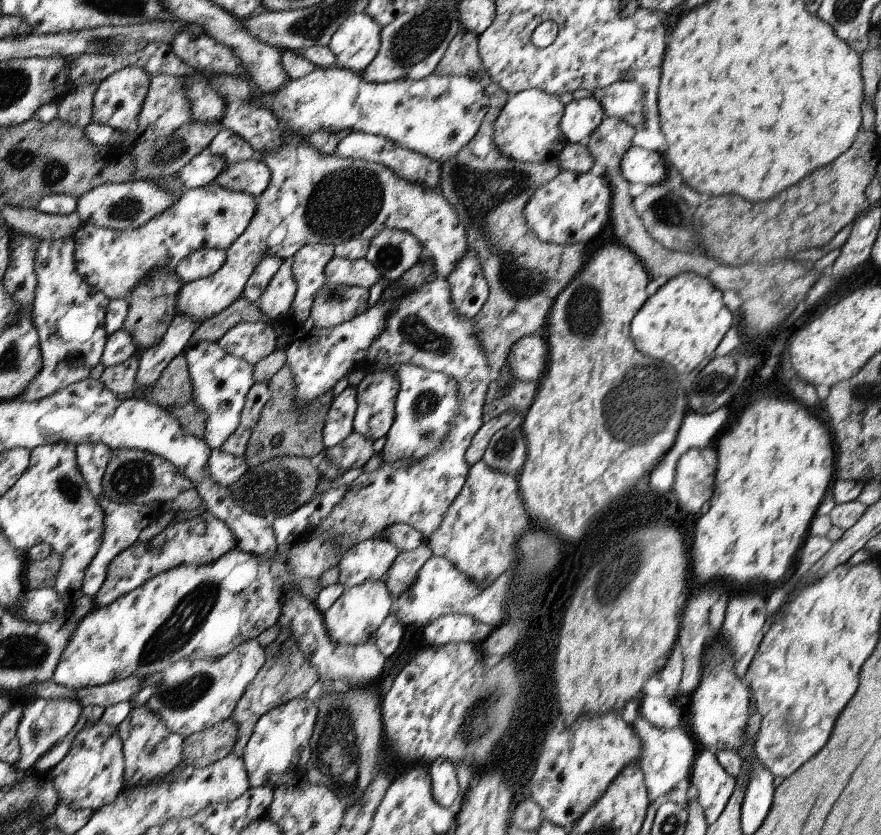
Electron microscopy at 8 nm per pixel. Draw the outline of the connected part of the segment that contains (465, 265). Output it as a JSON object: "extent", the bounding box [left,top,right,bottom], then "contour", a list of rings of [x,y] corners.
{"extent":[447,246,489,319],"contour":[[[470,246],[447,281],[457,314],[467,319],[474,318],[487,301],[489,286],[482,274],[478,255]]]}

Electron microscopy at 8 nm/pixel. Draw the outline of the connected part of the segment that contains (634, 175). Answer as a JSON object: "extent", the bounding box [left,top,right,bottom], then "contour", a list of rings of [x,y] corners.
{"extent":[621,145,666,186],"contour":[[[632,145],[621,160],[621,171],[629,183],[656,186],[666,178],[664,162],[659,152]]]}

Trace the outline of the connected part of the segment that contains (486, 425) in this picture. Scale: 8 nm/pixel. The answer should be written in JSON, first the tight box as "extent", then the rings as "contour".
{"extent":[465,412,519,467],"contour":[[[505,412],[497,417],[485,419],[478,432],[472,437],[470,446],[465,452],[465,459],[470,467],[483,460],[483,454],[485,453],[489,440],[498,429],[512,426],[519,421],[514,414],[512,412]]]}

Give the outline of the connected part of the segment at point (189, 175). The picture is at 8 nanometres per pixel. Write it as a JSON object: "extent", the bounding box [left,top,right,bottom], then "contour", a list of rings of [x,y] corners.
{"extent":[178,149,226,190],"contour":[[[204,149],[178,172],[186,190],[200,188],[210,184],[226,166],[223,156],[213,155],[210,149]]]}

